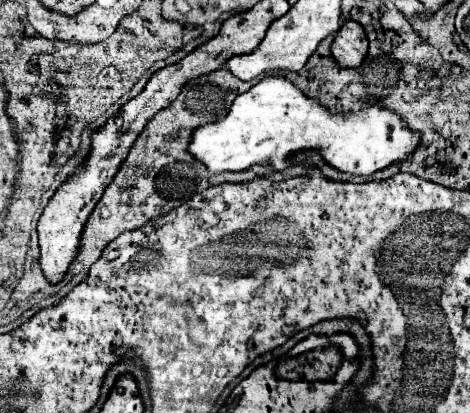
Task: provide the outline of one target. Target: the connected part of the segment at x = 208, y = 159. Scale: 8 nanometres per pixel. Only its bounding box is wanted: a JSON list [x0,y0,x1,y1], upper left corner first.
[188,76,422,176]

